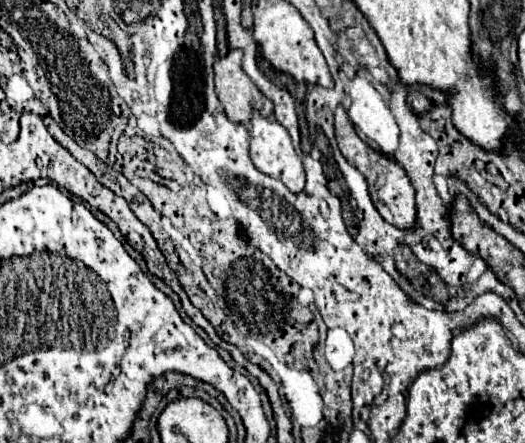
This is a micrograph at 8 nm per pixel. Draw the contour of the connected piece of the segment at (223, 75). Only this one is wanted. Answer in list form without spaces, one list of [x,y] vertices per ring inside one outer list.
[[[231,49],[225,57],[215,61],[215,91],[229,121],[247,125],[253,109],[257,109],[263,117],[269,117],[273,103],[263,97],[263,93],[245,75],[241,59],[243,51]]]

